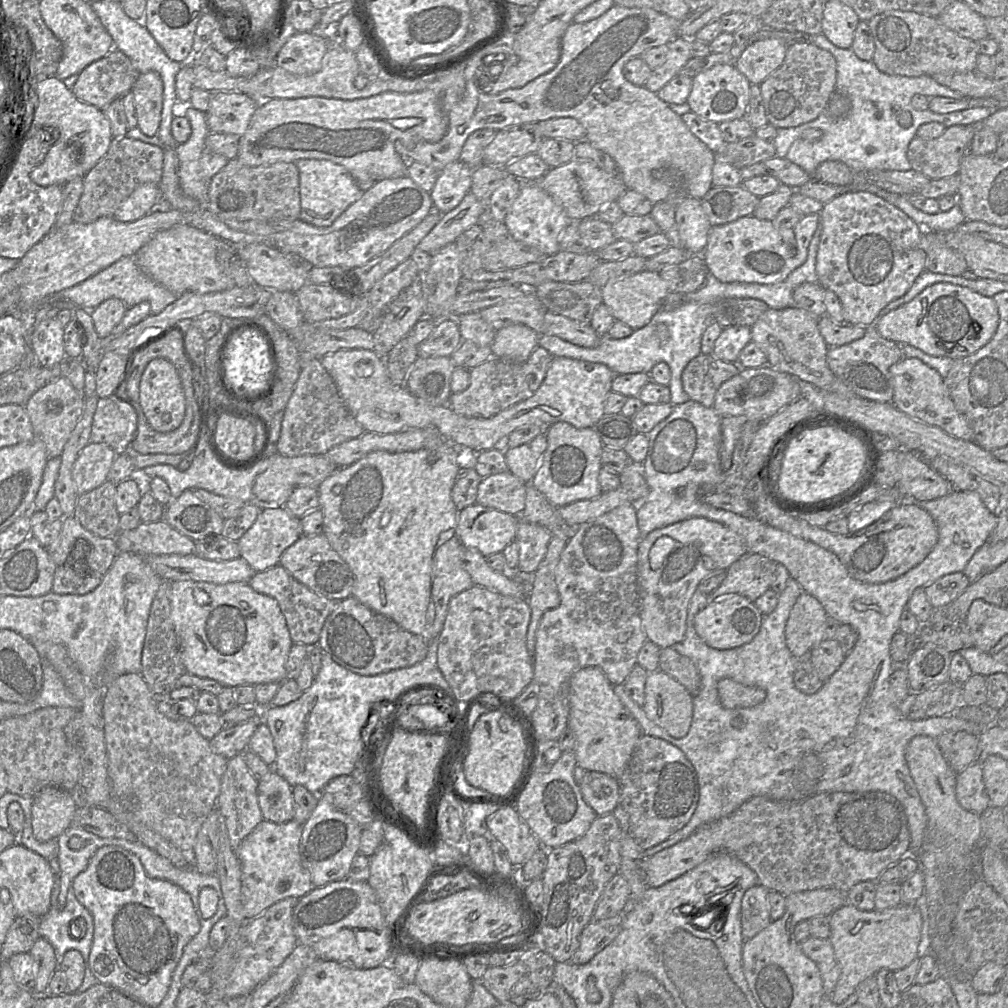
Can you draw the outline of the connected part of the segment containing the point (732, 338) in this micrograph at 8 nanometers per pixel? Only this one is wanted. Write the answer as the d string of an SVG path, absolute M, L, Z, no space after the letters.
M731 326L724 328L715 341L712 356L718 360L736 363L742 349L751 342L751 327Z

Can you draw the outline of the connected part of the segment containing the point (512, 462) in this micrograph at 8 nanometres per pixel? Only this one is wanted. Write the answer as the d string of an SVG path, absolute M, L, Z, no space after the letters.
M540 434L523 445L505 448L504 455L509 471L524 483L531 483L538 470L538 461L546 449L546 434Z

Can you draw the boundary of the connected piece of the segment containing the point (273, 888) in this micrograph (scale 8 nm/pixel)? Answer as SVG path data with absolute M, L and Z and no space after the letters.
M263 819L235 850L241 864L241 902L247 920L259 916L282 899L301 898L314 888L300 856L302 826L294 819L286 823Z

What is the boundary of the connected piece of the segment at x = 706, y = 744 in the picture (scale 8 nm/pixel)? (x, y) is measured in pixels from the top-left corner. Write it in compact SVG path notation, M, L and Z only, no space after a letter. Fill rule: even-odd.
M952 490L946 496L917 503L935 521L938 541L922 562L901 576L883 583L861 582L849 575L834 553L811 541L767 525L758 518L742 516L759 523L752 526L765 531L765 536L759 537L763 544L763 556L784 565L790 578L785 589L779 593L775 610L763 615L757 635L750 642L733 649L714 649L698 636L694 629L694 618L711 600L709 595L699 590L692 595L688 606L685 637L681 642L671 646L679 654L690 658L701 674L701 688L693 696L693 715L687 735L683 738L670 736L651 721L643 708L628 696L623 684L613 686L615 695L638 722L642 735L662 739L679 748L693 765L699 782L698 804L688 823L665 841L643 851L645 858L685 840L701 826L732 814L753 797L763 796L775 801L801 802L826 792L867 791L887 792L901 802L908 819L911 853L915 853L917 857L927 825L927 816L905 759L907 744L917 735L927 735L936 739L947 731L966 731L979 735L985 727L961 717L956 712L920 720L910 720L902 716L898 709L899 702L889 684L889 676L895 666L890 656L890 643L893 635L900 631L901 614L914 590L925 587L944 575L963 572L973 554L986 543L998 522L997 516L988 510L979 494L973 491ZM802 592L815 597L822 604L828 617L836 619L841 624L849 624L858 635L854 647L846 654L840 667L814 694L804 694L795 687L794 671L797 658L792 655L785 640L785 626L790 611ZM723 678L761 688L766 692L766 698L759 705L750 708L724 708L719 702L717 692L717 684ZM738 718L744 721L741 726L738 725Z

